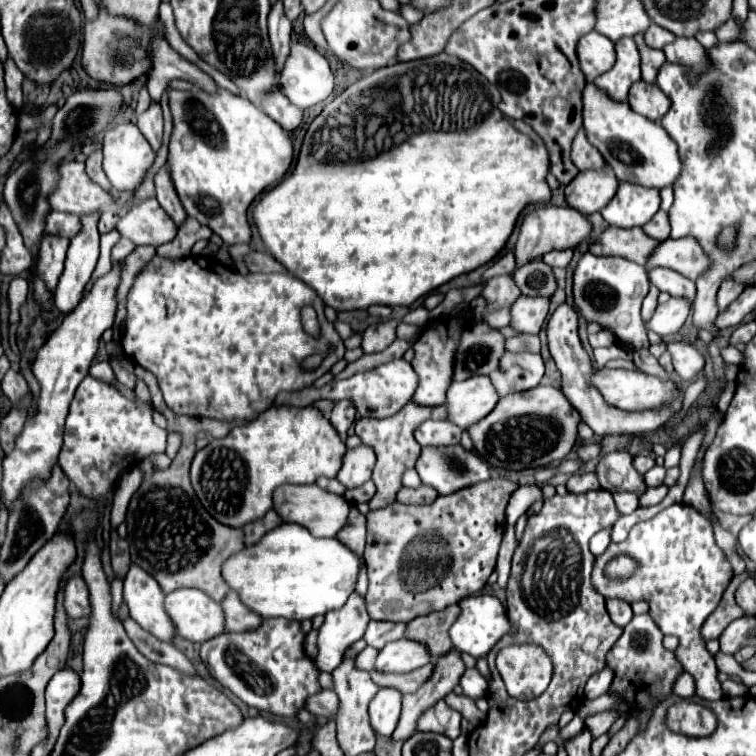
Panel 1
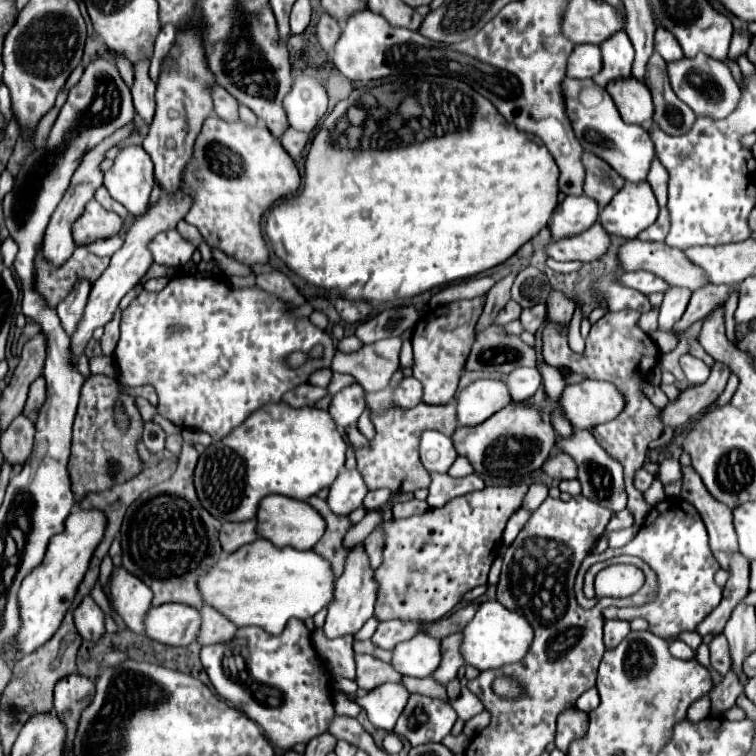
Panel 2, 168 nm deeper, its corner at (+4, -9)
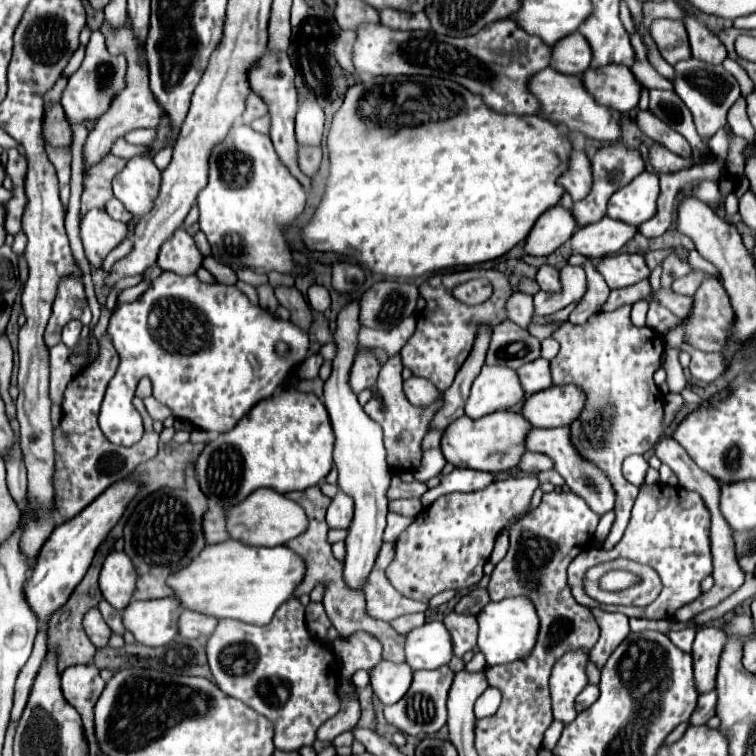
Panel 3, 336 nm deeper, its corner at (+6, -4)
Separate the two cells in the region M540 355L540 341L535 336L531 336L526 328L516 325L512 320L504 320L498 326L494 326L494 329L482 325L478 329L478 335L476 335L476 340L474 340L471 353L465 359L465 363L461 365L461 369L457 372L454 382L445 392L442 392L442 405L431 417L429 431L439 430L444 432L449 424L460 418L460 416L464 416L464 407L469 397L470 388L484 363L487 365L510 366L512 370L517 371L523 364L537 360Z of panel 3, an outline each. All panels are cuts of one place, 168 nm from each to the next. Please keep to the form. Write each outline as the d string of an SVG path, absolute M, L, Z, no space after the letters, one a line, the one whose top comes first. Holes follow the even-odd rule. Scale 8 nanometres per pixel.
M504 320L494 326L490 336L485 360L487 365L510 366L517 371L541 355L540 341L512 320Z
M482 325L478 329L478 335L471 353L461 365L452 385L442 392L442 405L438 408L429 422L430 430L444 432L449 424L460 416L464 416L464 407L468 400L470 388L486 360L486 352L490 343L492 329Z

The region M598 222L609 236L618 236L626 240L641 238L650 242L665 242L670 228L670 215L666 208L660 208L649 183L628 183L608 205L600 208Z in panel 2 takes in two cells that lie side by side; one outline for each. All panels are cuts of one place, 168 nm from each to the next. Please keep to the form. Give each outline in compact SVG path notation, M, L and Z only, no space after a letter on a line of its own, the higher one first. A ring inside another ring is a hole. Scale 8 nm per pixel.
M628 183L608 205L600 208L598 222L609 236L626 240L638 238L641 231L657 220L660 207L649 183Z
M660 208L657 220L641 231L638 238L650 242L665 242L670 228L670 215L666 208Z

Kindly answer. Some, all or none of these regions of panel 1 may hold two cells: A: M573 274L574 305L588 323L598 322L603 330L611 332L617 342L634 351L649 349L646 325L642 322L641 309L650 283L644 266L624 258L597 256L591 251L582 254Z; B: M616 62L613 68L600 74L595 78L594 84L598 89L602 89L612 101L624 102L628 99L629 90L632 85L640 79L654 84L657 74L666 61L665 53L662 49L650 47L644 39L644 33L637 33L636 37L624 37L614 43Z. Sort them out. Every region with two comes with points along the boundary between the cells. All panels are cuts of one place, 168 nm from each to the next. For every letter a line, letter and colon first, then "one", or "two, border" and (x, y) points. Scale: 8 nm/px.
A: one
B: two, border (633, 37), (632, 40), (638, 49), (640, 57), (639, 69), (641, 78)

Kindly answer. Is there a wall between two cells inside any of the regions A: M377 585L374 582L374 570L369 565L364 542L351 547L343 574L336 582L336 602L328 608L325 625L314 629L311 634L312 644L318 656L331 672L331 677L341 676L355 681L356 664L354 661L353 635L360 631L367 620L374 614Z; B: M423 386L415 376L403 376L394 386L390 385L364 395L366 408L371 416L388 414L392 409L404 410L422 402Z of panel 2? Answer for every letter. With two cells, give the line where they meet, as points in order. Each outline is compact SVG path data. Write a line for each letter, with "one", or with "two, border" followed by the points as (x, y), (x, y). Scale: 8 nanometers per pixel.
A: two, border (322, 629), (323, 634), (328, 638), (343, 637), (345, 635), (352, 636)
B: one

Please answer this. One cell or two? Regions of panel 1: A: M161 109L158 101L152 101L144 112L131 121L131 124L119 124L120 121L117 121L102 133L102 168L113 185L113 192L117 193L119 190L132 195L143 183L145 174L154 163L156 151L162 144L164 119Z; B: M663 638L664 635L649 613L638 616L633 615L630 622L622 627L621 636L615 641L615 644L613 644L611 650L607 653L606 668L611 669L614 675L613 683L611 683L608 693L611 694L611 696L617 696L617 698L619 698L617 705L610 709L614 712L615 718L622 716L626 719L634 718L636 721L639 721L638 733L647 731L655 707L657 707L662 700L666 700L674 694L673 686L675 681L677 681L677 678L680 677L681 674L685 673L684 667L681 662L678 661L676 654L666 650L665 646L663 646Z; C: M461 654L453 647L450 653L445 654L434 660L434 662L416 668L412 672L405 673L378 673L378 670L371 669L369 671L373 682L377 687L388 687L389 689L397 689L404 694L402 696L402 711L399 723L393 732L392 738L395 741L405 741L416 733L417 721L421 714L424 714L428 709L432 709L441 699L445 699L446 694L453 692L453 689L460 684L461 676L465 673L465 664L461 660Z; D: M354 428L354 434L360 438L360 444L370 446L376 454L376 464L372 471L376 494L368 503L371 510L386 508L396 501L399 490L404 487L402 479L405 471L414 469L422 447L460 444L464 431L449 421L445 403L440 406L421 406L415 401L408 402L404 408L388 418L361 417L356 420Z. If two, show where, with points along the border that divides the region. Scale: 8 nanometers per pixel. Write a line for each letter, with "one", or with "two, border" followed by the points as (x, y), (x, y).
A: two, border (134, 120), (145, 140), (155, 151)
B: one
C: two, border (433, 662), (431, 675), (414, 692), (404, 694)
D: two, border (446, 419), (427, 418), (413, 432), (414, 439), (422, 446)

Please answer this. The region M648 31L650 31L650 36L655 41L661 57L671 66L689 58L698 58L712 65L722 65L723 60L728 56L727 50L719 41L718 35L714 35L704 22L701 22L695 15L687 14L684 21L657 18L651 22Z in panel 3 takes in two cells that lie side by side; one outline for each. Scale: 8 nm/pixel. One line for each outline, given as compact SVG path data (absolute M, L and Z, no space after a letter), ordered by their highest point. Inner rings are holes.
M687 14L684 23L692 58L701 59L712 65L722 65L728 53L725 46L719 41L718 35L714 35L695 15Z
M657 18L651 22L648 31L661 57L671 66L676 62L692 58L684 21Z

